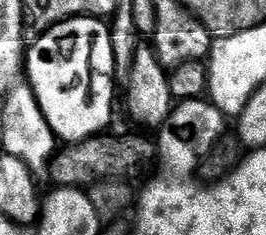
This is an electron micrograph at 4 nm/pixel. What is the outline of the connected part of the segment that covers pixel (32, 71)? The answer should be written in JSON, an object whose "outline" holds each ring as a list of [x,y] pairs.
{"outline":[[[72,16],[69,20],[49,25],[45,30],[47,32],[31,48],[29,45],[25,53],[24,76],[48,126],[59,141],[66,140],[62,142],[70,146],[103,135],[114,116],[116,91],[112,38],[107,21],[97,16]]]}

